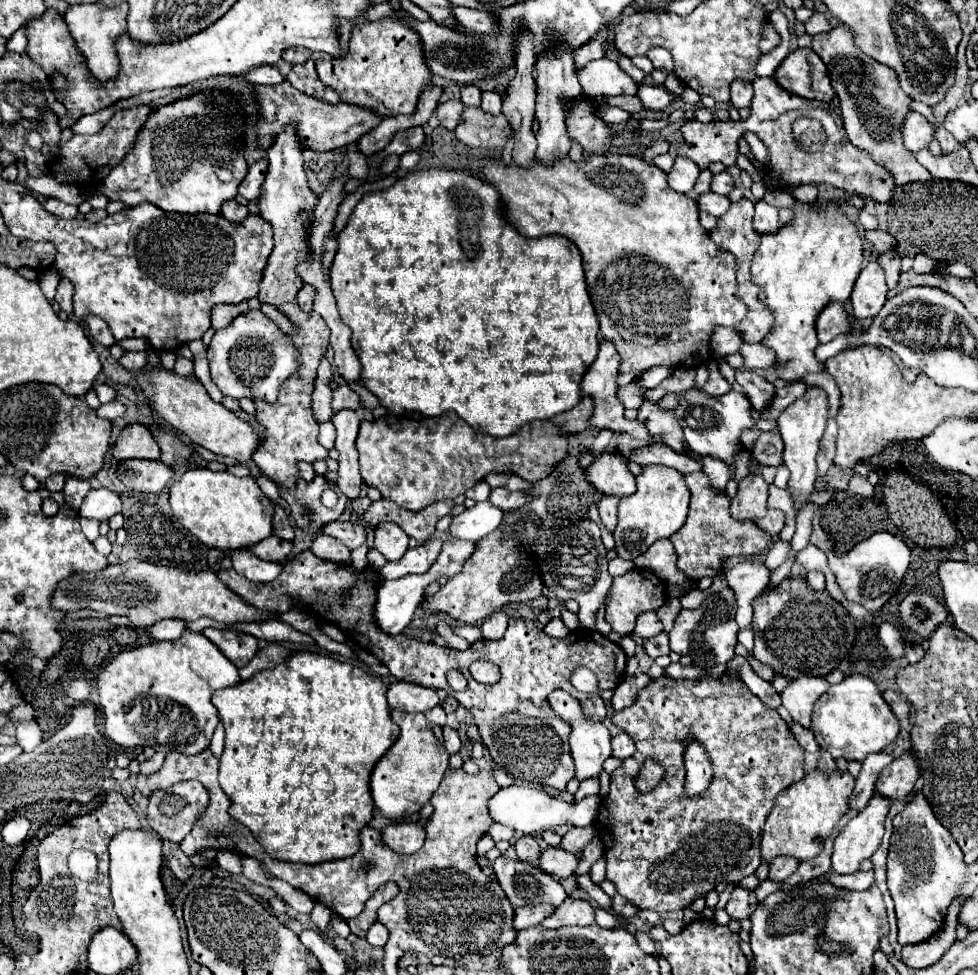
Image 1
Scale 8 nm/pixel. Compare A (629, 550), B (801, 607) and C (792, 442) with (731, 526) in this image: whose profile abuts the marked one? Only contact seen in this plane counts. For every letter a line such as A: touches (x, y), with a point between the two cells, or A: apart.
A: touches (688, 506)
B: apart
C: apart

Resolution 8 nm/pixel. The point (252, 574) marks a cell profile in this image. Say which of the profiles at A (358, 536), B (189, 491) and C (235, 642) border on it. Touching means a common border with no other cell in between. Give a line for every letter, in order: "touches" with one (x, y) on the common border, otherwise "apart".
A: apart
B: touches (237, 548)
C: apart

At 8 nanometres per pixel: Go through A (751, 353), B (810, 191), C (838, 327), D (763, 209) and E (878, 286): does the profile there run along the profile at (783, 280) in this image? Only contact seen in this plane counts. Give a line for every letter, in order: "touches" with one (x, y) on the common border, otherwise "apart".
A: touches (771, 349)
B: touches (807, 203)
C: touches (819, 313)
D: touches (771, 232)
E: touches (853, 283)

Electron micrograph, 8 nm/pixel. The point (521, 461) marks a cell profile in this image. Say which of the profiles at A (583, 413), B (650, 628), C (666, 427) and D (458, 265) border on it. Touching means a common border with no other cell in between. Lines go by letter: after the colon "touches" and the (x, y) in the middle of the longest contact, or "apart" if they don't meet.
A: touches (561, 428)
B: apart
C: apart
D: touches (483, 432)

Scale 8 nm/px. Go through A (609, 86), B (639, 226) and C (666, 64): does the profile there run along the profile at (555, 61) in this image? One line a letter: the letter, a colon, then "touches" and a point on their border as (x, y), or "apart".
A: touches (579, 81)
B: touches (551, 164)
C: apart

